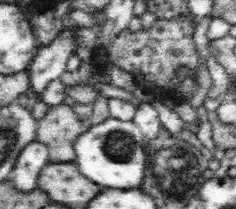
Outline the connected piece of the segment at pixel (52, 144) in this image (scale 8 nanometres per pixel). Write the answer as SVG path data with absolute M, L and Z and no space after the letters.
M67 103L50 106L46 115L40 119L37 129L37 141L49 148L52 162L73 161L76 139L91 129L91 118L75 113Z

